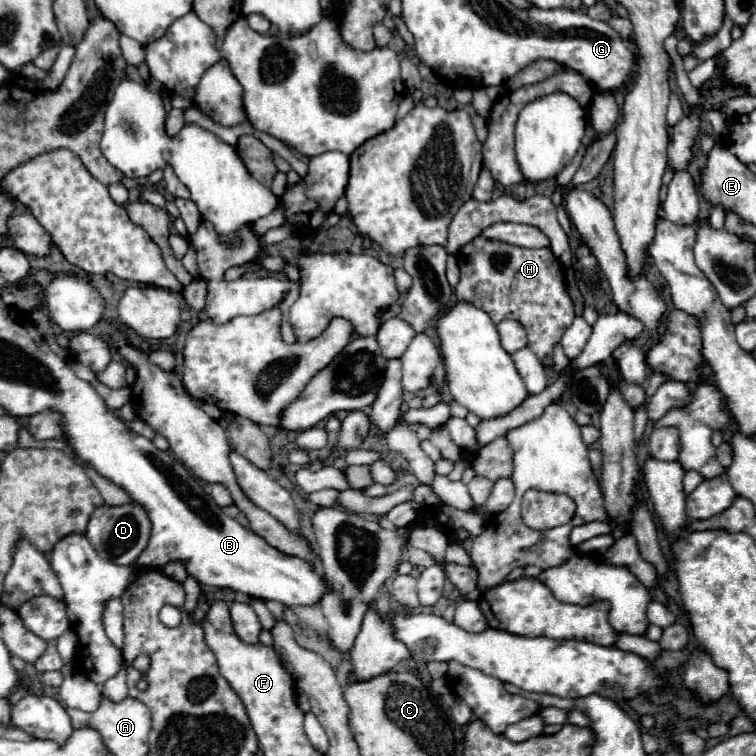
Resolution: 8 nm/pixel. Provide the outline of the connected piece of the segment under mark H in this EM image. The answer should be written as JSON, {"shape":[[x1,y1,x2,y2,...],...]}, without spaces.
{"shape":[[476,237,460,249,458,267,460,283,454,289,458,301,468,301,486,311,494,323,500,323,506,317,522,323,528,335,528,347,546,367,552,367,552,349,560,343,564,331,576,317,564,285,562,265,552,249,526,249]]}

